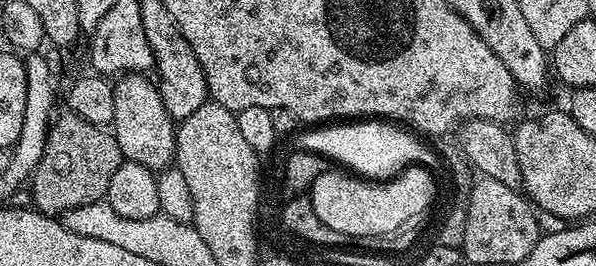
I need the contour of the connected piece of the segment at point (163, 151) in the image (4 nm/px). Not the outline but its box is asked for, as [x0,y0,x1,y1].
[112,73,178,171]

